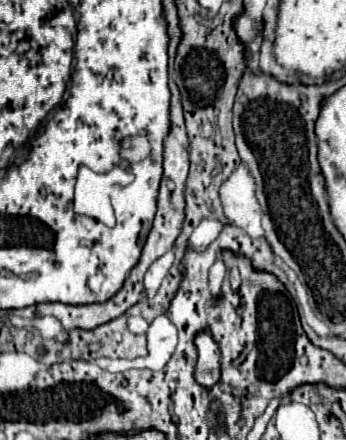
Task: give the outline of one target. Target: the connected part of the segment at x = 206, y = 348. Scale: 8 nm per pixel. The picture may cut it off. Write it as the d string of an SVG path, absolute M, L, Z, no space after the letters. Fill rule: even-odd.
M199 333L199 337L195 337L195 345L199 351L195 381L199 385L215 385L221 379L221 351L207 333Z

